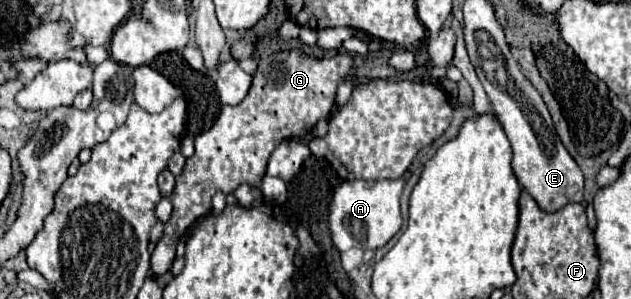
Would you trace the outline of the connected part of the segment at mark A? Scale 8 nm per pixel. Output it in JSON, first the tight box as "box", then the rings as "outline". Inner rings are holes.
{"box":[329,179,403,251],"outline":[[[403,179],[391,181],[345,181],[337,187],[331,201],[331,213],[329,213],[329,227],[333,243],[339,251],[347,251],[351,247],[359,249],[379,249],[383,247],[399,229],[403,223],[399,199],[403,193]]]}

